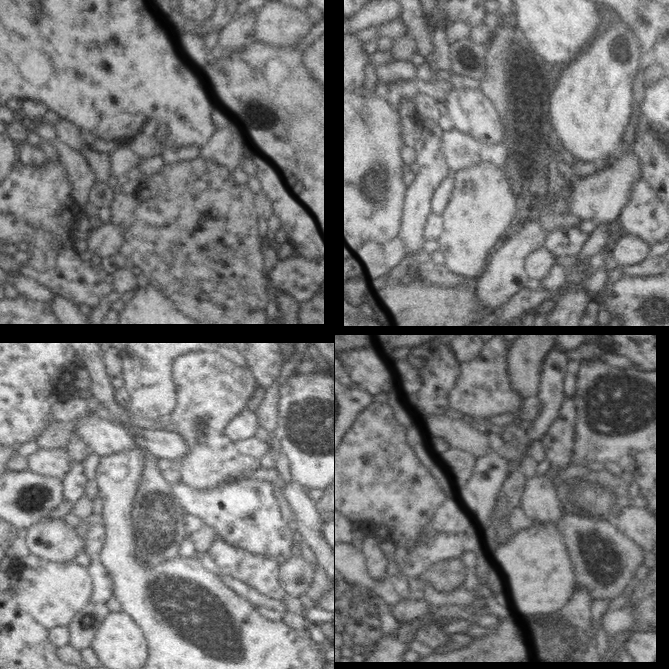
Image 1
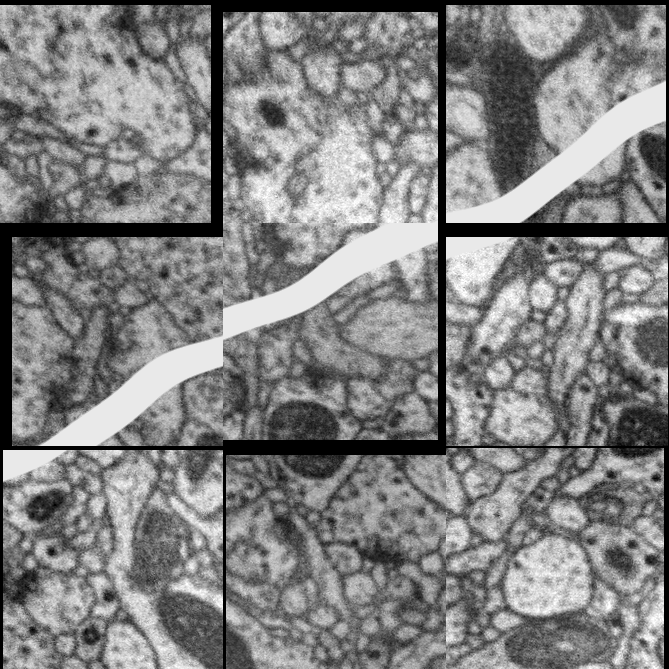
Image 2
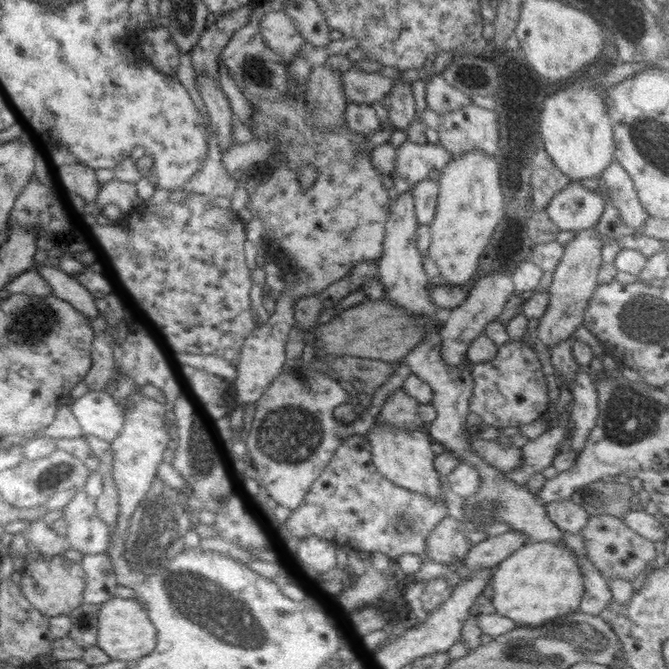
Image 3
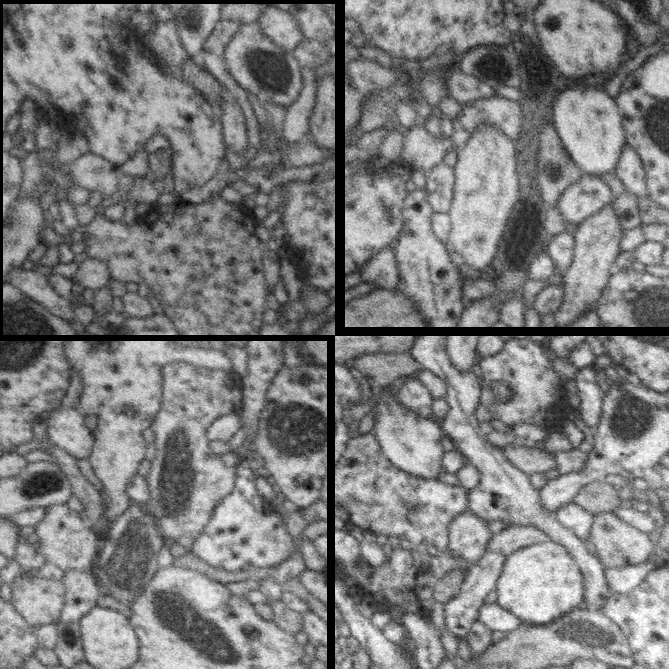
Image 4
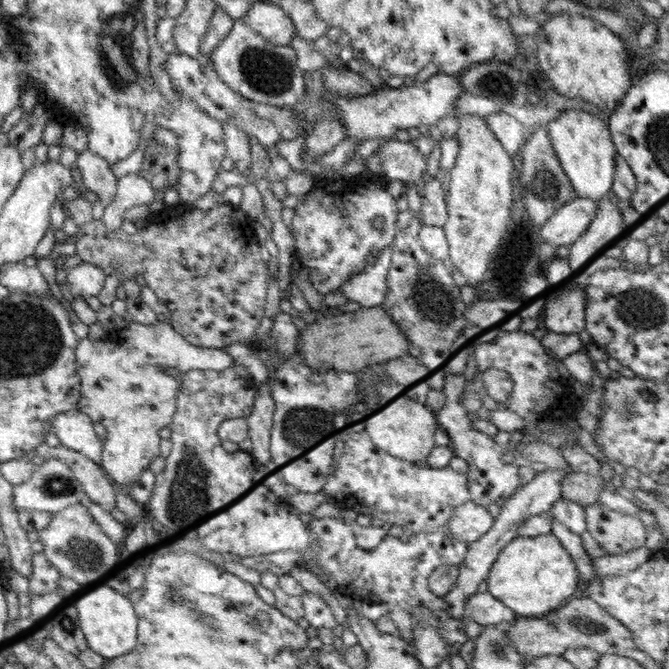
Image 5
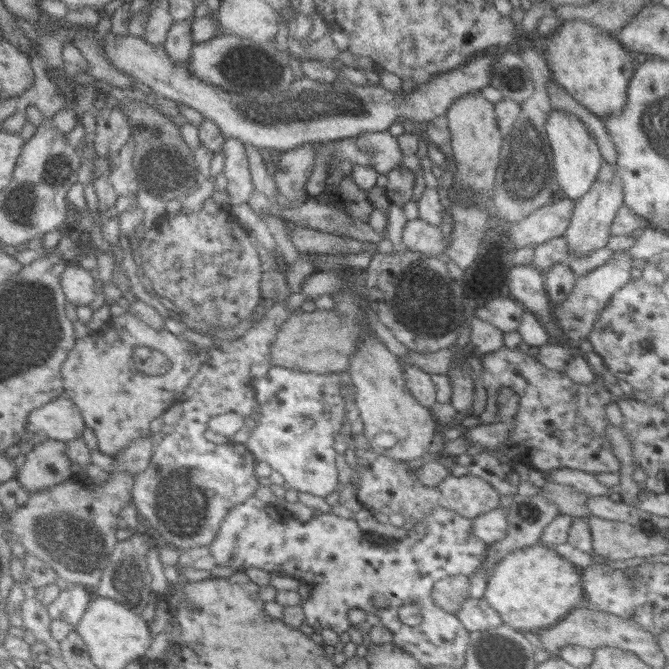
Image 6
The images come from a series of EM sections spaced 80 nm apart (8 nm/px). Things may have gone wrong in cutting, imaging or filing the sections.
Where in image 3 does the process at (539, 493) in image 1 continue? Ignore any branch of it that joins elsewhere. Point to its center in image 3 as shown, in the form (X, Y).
(567, 516)

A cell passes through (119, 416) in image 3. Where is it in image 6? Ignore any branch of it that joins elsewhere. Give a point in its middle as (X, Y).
(61, 420)

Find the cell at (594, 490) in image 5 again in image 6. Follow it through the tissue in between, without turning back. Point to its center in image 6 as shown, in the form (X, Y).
(572, 503)

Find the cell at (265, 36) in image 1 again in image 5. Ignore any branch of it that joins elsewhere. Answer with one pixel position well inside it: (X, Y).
(273, 24)

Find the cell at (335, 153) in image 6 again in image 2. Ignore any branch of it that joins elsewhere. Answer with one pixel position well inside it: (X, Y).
(425, 148)

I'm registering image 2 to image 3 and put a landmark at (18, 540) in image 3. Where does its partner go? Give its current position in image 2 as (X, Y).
(20, 559)

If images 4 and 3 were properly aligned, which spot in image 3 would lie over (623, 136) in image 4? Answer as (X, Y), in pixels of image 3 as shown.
(608, 147)

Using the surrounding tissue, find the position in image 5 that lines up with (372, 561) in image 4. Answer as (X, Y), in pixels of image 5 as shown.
(367, 551)

